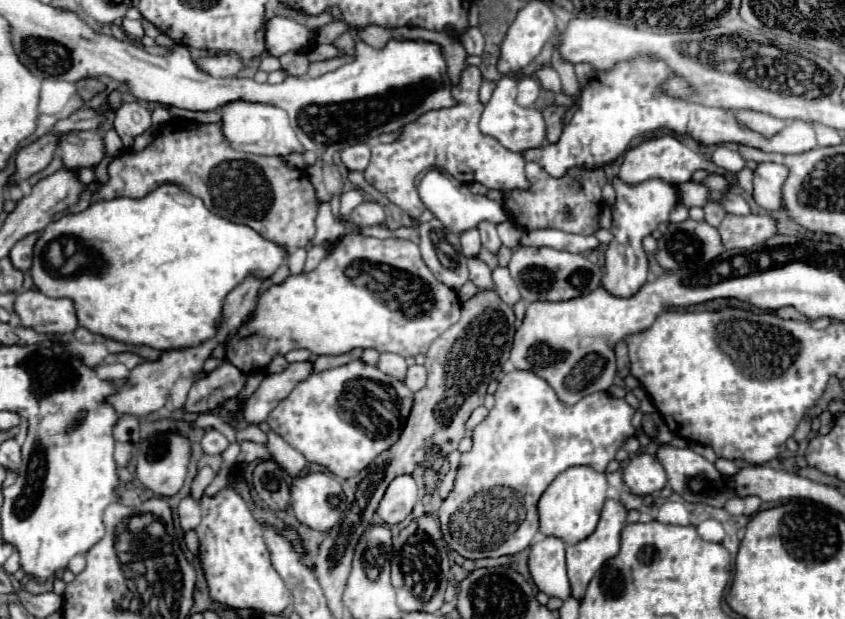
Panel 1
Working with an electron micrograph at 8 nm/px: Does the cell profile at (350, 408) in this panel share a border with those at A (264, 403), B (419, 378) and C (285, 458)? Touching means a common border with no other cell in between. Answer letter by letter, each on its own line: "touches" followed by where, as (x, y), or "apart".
A: touches (287, 396)
B: touches (408, 387)
C: touches (290, 444)

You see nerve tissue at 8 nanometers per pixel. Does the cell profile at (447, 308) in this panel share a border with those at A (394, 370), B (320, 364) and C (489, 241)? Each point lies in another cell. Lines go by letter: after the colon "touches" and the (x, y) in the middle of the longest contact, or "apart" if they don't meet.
A: touches (396, 354)
B: touches (339, 354)
C: apart

